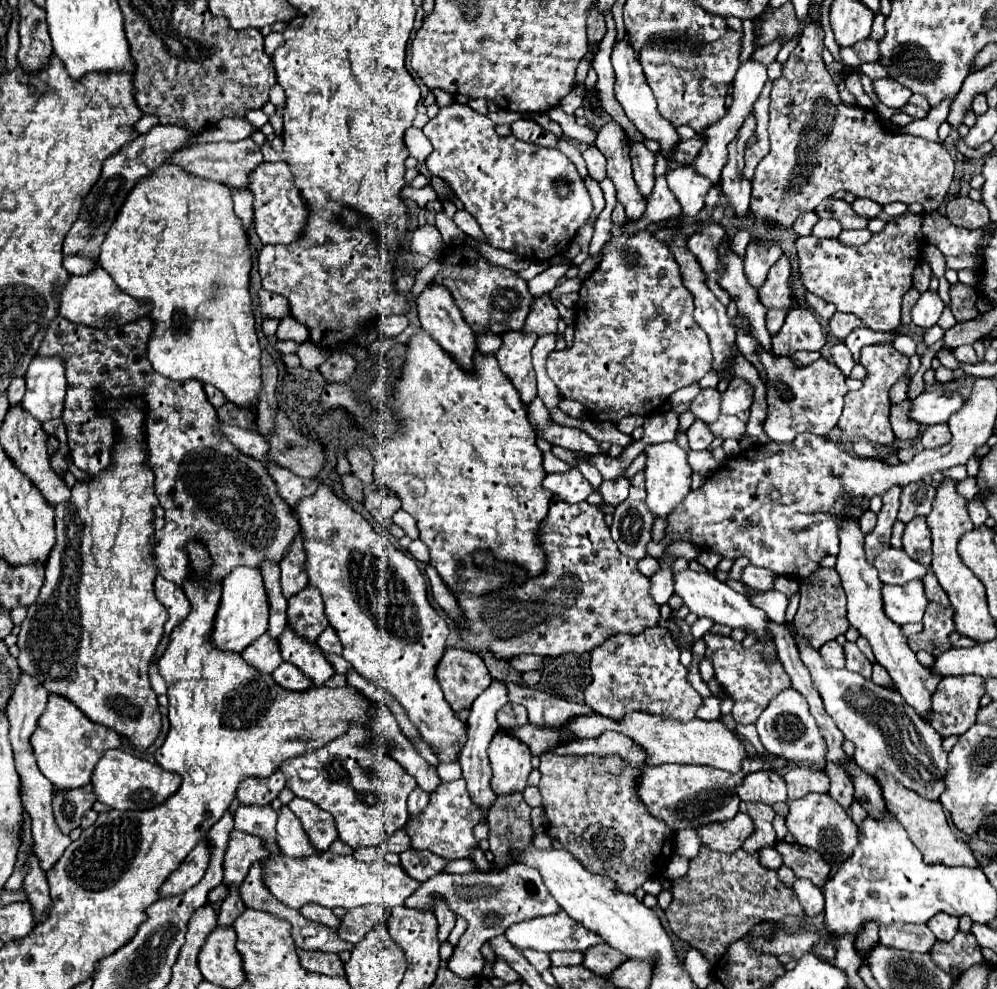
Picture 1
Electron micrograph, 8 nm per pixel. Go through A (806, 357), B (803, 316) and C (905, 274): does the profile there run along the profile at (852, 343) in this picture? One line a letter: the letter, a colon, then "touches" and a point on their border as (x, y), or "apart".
A: apart
B: apart
C: touches (880, 331)

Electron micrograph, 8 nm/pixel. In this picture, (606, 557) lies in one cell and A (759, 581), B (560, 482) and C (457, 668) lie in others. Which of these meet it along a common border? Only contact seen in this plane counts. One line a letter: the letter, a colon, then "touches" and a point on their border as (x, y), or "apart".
A: apart
B: touches (568, 501)
C: touches (474, 651)

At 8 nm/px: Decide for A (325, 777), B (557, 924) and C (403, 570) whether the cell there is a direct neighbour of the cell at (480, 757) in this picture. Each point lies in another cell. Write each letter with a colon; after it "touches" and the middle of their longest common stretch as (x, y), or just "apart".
A: apart
B: apart
C: touches (465, 741)

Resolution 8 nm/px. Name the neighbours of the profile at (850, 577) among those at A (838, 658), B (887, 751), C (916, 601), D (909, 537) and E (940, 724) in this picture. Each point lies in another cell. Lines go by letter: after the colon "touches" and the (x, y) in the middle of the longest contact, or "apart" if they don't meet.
A: apart
B: touches (909, 705)
C: touches (884, 610)
D: apart
E: touches (930, 697)

